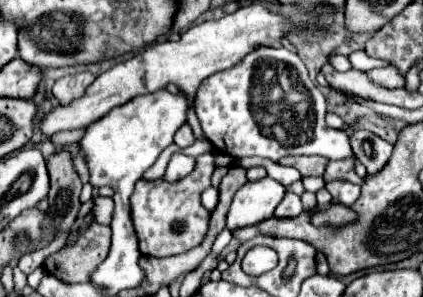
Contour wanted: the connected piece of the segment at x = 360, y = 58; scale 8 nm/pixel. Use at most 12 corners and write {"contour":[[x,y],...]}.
{"contour":[[354,51],[349,60],[354,69],[368,71],[374,68],[387,67],[371,66],[371,60],[364,51]]}

